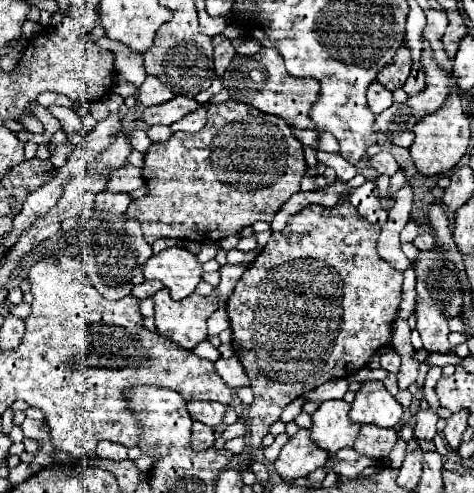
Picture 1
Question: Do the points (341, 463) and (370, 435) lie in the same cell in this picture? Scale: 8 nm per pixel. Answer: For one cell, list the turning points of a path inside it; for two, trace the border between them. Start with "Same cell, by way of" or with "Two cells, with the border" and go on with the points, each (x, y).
Two cells, with the border (353, 448), (355, 451), (357, 451), (357, 453), (376, 459), (379, 463)

